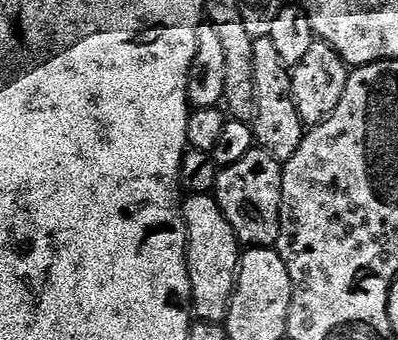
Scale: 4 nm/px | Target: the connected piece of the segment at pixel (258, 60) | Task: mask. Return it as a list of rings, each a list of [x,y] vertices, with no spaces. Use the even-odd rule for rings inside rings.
[[[269,36],[255,40],[252,46],[252,76],[256,82],[257,116],[252,121],[254,139],[257,147],[262,148],[272,158],[285,162],[300,150],[300,142],[304,135],[304,125],[294,101],[291,69],[280,58],[276,45]]]

